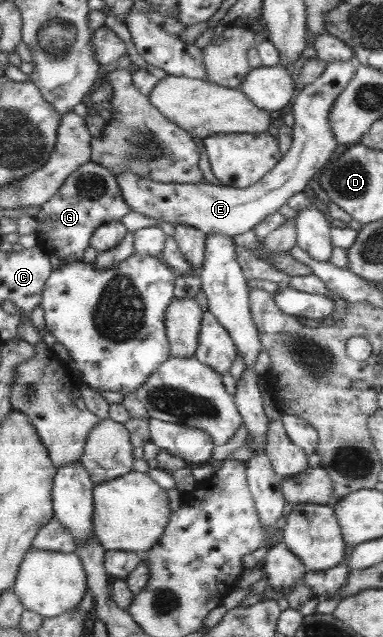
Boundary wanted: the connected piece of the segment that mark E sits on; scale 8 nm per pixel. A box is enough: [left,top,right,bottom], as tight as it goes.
[115,58,360,239]

